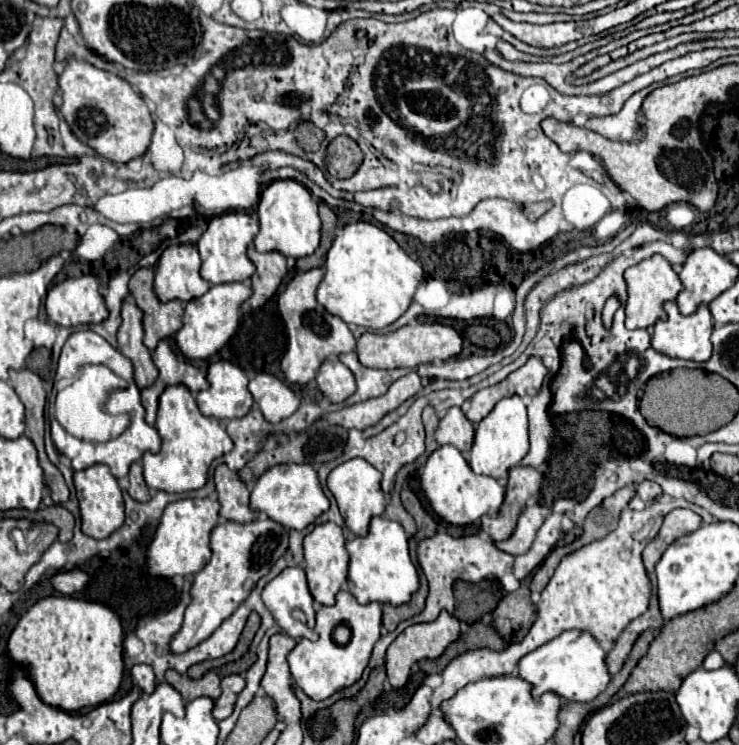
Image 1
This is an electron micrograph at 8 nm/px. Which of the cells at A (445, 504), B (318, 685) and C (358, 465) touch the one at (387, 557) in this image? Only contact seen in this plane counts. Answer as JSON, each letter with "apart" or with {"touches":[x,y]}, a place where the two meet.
{"A":"apart","B":{"touches":[359,601]},"C":{"touches":[369,527]}}

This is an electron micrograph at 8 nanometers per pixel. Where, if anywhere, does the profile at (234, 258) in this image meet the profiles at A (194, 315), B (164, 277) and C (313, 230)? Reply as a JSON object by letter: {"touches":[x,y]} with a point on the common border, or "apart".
{"A":{"touches":[230,282]},"B":{"touches":[201,265]},"C":{"touches":[258,228]}}

